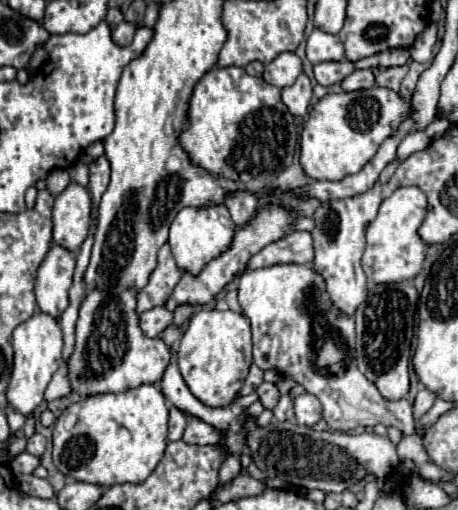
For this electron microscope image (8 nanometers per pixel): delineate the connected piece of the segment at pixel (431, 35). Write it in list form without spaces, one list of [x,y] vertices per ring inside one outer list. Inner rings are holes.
[[[430,21],[428,27],[422,31],[422,35],[416,39],[414,47],[410,47],[410,55],[414,61],[420,61],[420,63],[426,63],[432,59],[432,49],[434,49],[434,43],[436,43],[436,37],[438,37],[438,23]]]

